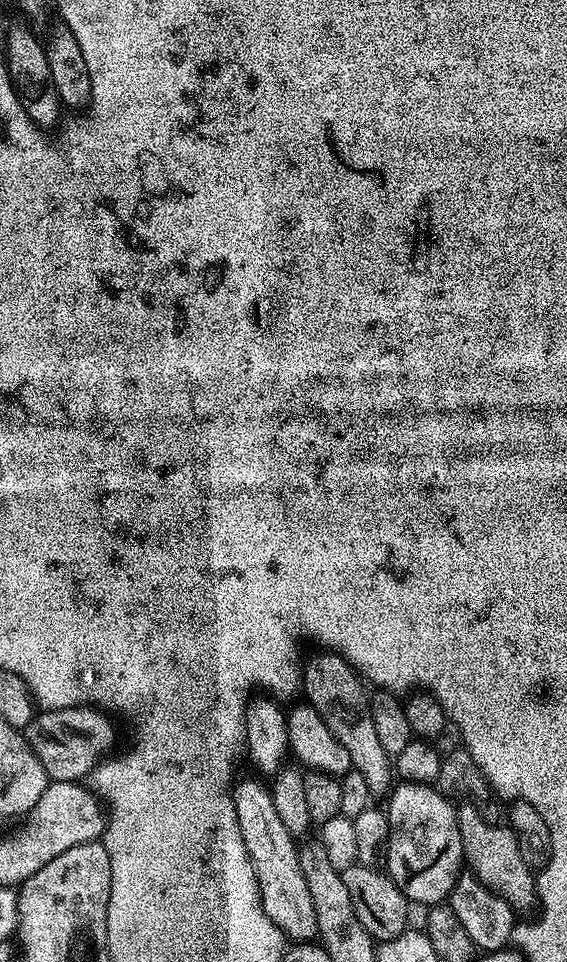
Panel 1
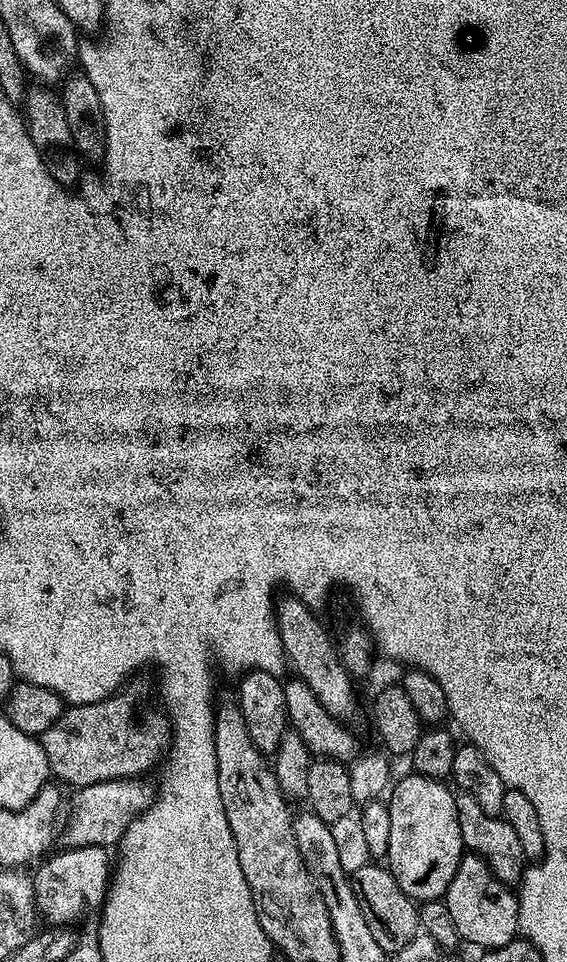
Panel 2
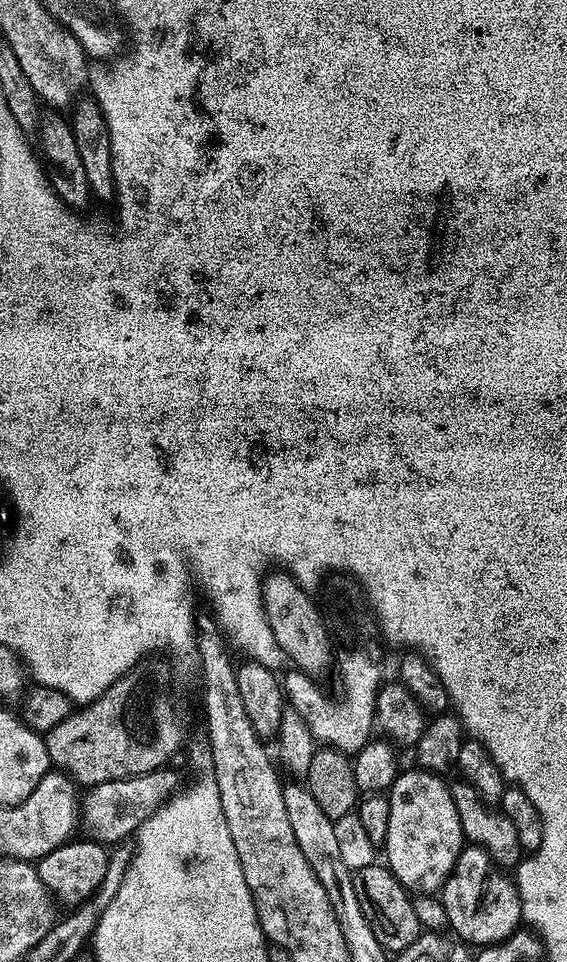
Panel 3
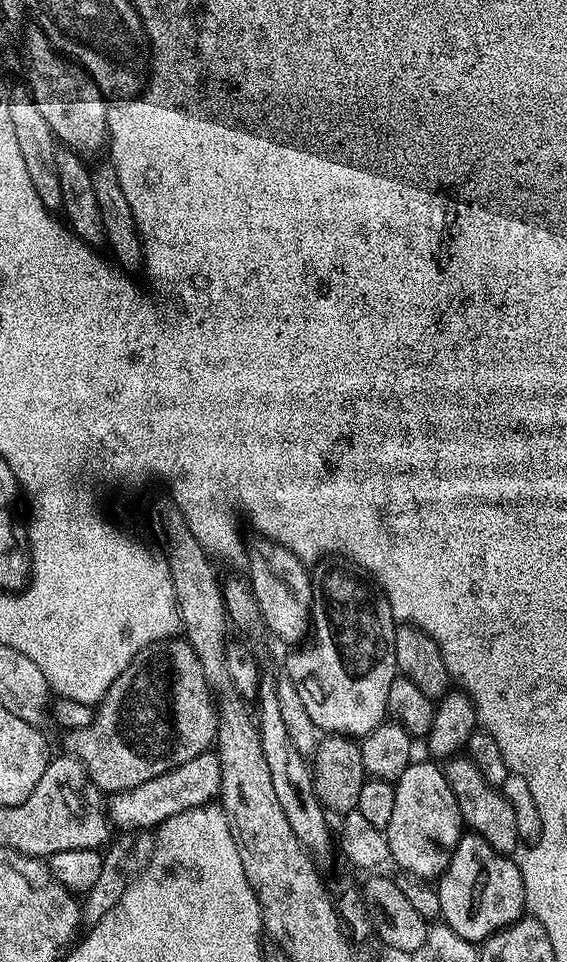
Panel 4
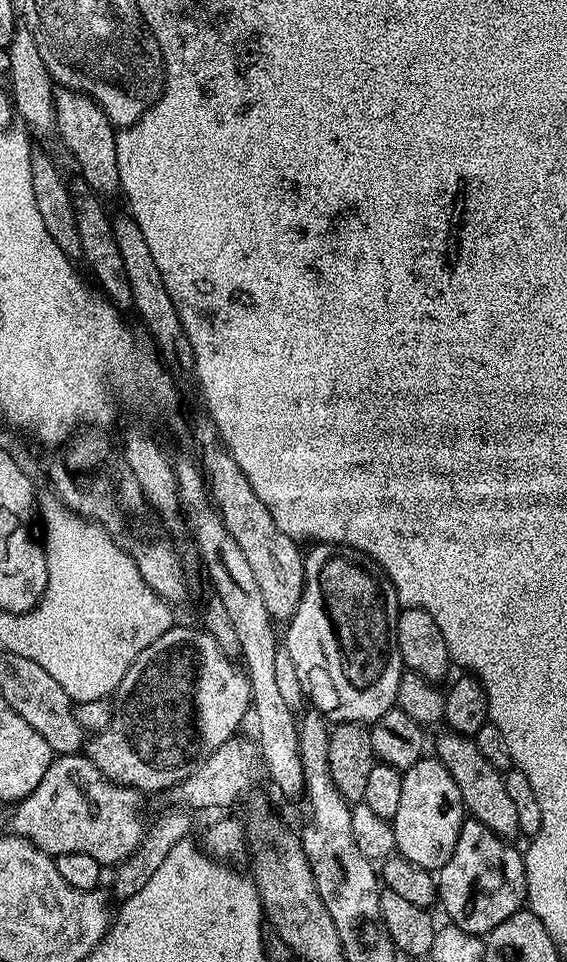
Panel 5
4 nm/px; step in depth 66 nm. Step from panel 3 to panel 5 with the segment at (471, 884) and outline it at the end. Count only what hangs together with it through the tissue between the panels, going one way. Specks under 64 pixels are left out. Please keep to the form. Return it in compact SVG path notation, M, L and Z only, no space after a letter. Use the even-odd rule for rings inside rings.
M468 818L460 828L458 842L454 846L454 854L446 866L438 870L438 904L444 907L447 919L462 930L481 938L487 937L494 926L506 922L510 914L521 911L525 907L528 887L526 886L526 870L521 849L515 848L515 843L509 842L505 837L494 834L482 822Z

